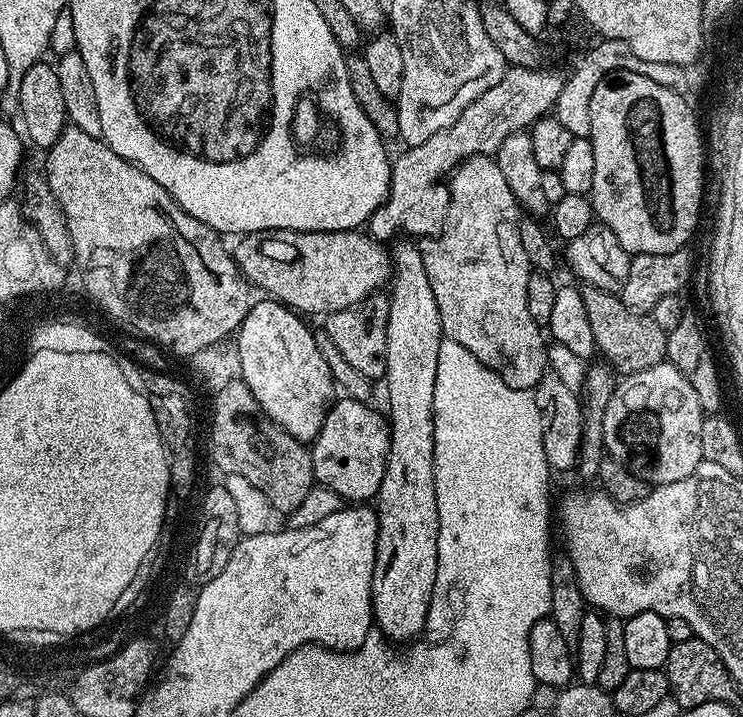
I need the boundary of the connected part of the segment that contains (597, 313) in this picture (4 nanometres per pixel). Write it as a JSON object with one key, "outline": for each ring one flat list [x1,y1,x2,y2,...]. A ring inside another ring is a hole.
{"outline":[[585,287,582,291,582,302,586,302,586,315,589,316,590,326,594,329,594,342,599,355,617,373,650,370,650,366,665,363,670,352,668,334,662,330,662,326,658,326,658,322,654,322,652,315,628,308,620,301,617,293,597,288]]}

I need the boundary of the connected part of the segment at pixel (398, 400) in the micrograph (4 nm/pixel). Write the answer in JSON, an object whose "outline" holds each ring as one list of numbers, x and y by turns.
{"outline":[[411,239,401,240,401,244,392,244,390,248,392,292,390,318,386,322,386,370,382,377,383,383,388,383,386,416,390,421,390,435,386,474,379,494,374,497,378,538,372,575,372,618,375,627,389,641,412,642,423,633,434,594,434,578,438,574,440,515,434,482,434,382,438,374,440,341,445,339,445,335,438,318,438,302,434,302,434,290,430,290,430,278,426,278,426,266,422,266,419,247]]}

